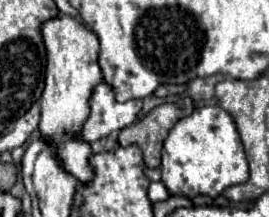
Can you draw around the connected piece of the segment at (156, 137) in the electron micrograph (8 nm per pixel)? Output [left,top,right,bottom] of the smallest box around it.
[118,101,192,167]

